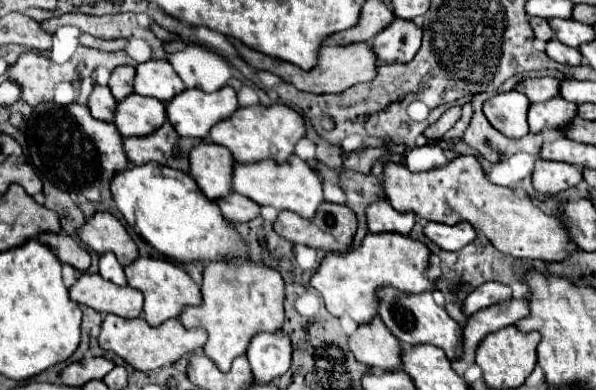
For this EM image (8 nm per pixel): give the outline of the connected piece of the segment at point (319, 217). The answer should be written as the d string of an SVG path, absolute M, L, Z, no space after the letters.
M325 202L313 220L305 220L301 216L295 216L293 212L279 212L275 224L273 224L275 232L279 236L283 236L285 240L289 240L291 244L303 244L303 246L311 246L311 248L321 248L321 250L327 250L327 252L347 252L351 242L353 242L353 236L355 236L355 230L357 230L357 218L353 214L353 210L349 210L347 206L339 206L339 204L331 204L331 202Z

